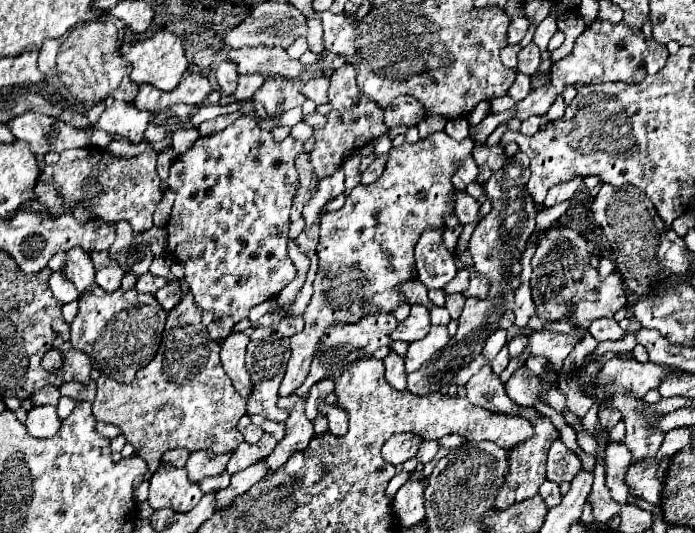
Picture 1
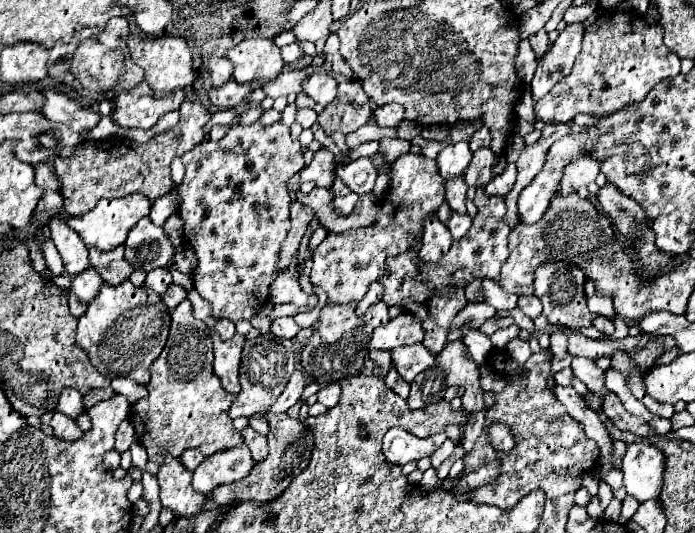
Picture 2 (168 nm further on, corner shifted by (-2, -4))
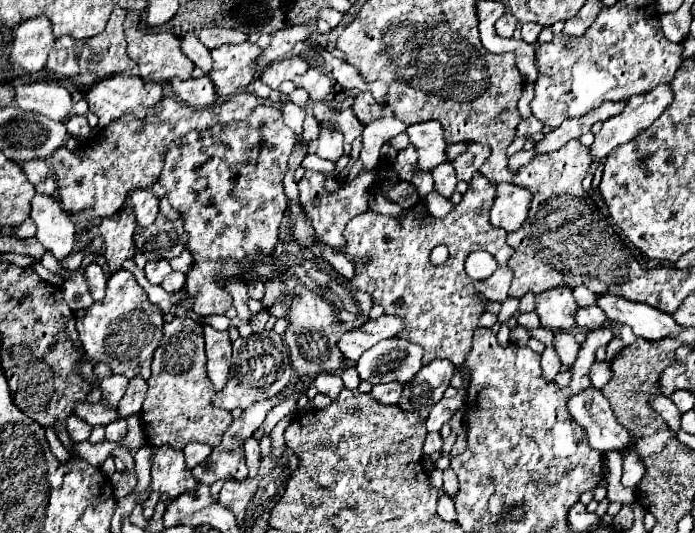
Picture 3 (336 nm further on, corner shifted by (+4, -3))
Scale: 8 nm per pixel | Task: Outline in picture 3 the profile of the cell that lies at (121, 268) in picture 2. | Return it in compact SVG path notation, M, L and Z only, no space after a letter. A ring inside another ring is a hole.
M130 201L124 203L122 211L116 217L104 219L100 225L100 233L104 235L106 247L106 263L112 273L118 271L126 259L134 257L134 227L136 219Z

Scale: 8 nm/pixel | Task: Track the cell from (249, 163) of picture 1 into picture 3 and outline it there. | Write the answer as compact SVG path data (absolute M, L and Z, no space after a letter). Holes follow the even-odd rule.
M258 105L248 119L238 123L214 125L206 131L190 131L180 141L170 145L160 183L166 189L170 205L184 215L184 229L190 235L188 251L194 257L194 267L186 275L186 291L194 299L194 313L224 315L232 307L232 297L216 285L216 277L226 275L240 281L244 279L246 265L250 265L260 255L274 253L278 227L288 201L282 179L286 175L292 147L294 131L284 125L280 109L274 105Z

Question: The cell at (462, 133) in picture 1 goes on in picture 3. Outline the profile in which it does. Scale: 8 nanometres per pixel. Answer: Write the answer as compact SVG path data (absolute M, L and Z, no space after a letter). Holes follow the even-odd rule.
M438 121L416 123L406 129L410 143L418 151L418 169L432 171L436 165L446 161L446 141L442 133L442 125Z

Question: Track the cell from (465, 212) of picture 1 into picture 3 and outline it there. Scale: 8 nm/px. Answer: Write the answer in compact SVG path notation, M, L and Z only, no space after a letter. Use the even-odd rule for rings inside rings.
M446 161L446 163L440 163L438 167L434 167L432 177L434 177L434 189L436 189L440 195L444 195L444 197L448 199L448 197L454 193L456 183L458 183L452 163Z

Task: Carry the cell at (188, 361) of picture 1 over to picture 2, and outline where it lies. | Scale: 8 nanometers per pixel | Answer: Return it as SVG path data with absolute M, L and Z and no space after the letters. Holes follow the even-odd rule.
M190 300L180 302L176 306L176 310L172 312L172 326L170 326L168 342L166 342L162 354L158 356L158 360L150 368L152 378L146 384L148 396L134 402L132 410L130 410L130 422L136 430L138 442L146 448L150 462L162 464L166 456L178 458L180 452L184 452L186 448L198 448L204 456L210 456L214 452L232 450L232 448L238 448L244 444L240 432L234 428L232 418L228 416L228 408L236 400L236 394L228 394L222 388L220 378L214 374L212 360L214 360L214 352L212 352L210 328L192 316L192 302Z

